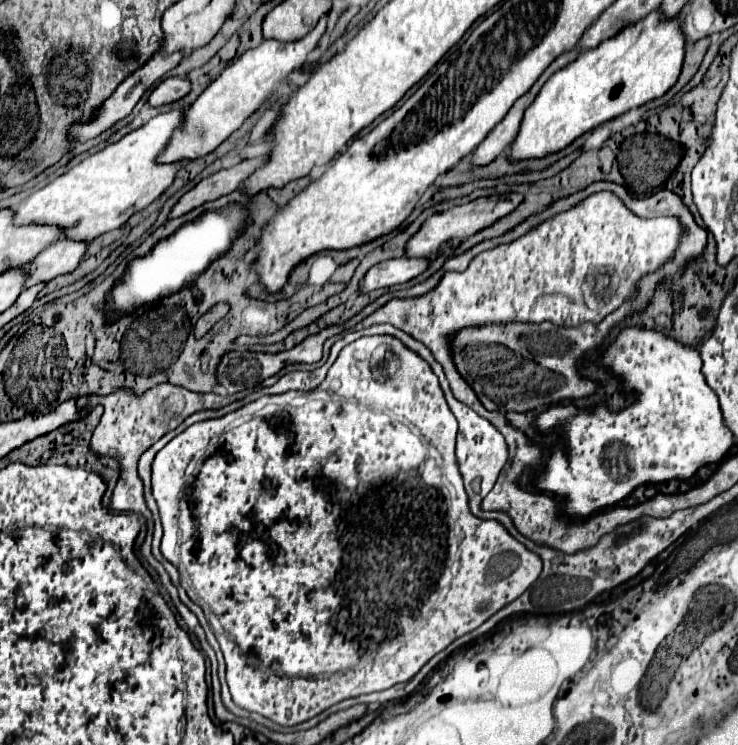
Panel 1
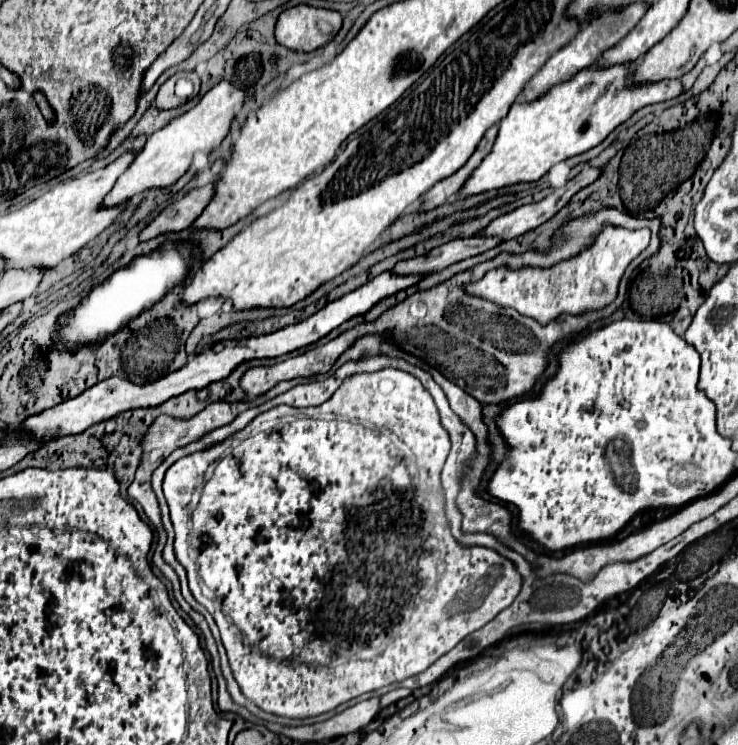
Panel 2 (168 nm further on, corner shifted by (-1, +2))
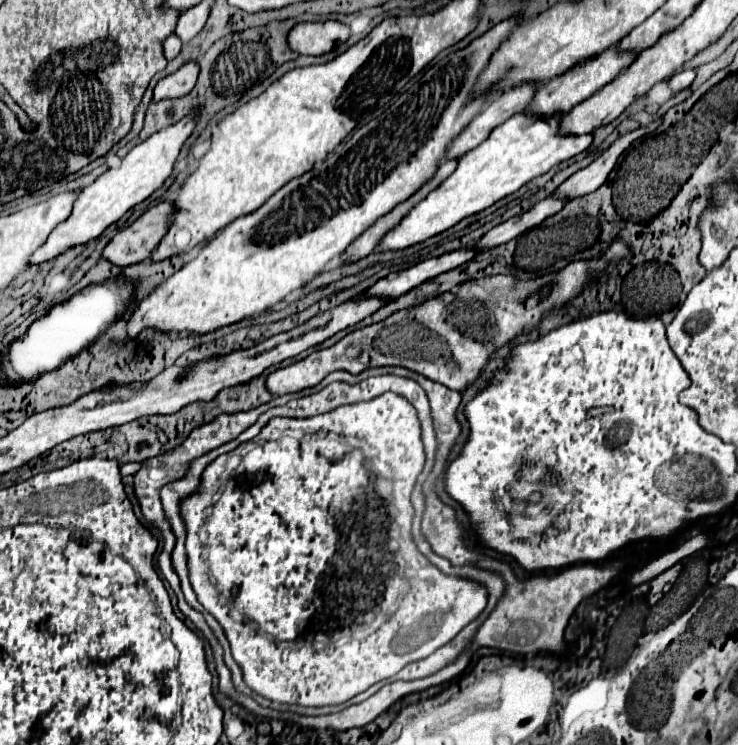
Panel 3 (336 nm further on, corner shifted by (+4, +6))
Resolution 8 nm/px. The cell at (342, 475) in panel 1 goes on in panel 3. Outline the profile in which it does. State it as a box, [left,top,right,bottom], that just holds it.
[182,392,486,706]

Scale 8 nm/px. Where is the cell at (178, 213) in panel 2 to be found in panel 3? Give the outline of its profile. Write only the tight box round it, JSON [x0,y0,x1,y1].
[102,202,172,268]

